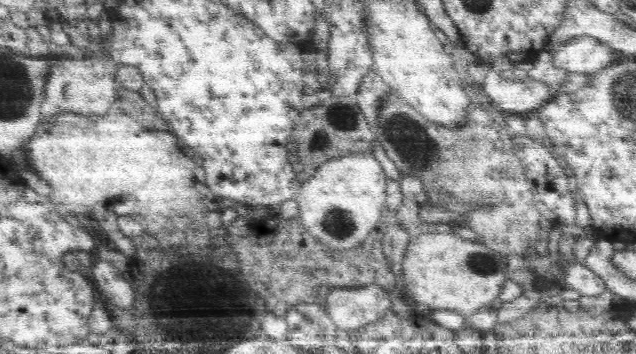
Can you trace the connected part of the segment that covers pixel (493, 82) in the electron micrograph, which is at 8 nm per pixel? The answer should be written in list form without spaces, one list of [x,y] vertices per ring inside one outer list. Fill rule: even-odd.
[[[496,71],[488,72],[480,84],[492,106],[500,106],[503,111],[527,114],[551,100],[556,92],[546,84],[529,76],[522,79],[506,80]]]

